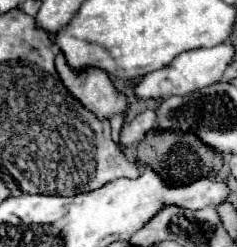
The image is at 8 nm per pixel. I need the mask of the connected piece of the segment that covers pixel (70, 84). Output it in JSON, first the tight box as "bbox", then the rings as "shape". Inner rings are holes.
{"bbox":[55,53,129,119],"shape":[[[57,53],[55,67],[59,77],[63,79],[63,85],[91,111],[95,117],[111,119],[113,115],[125,113],[129,109],[127,97],[117,91],[117,87],[111,83],[109,75],[101,69],[85,69],[83,73],[75,73],[65,57]]]}

